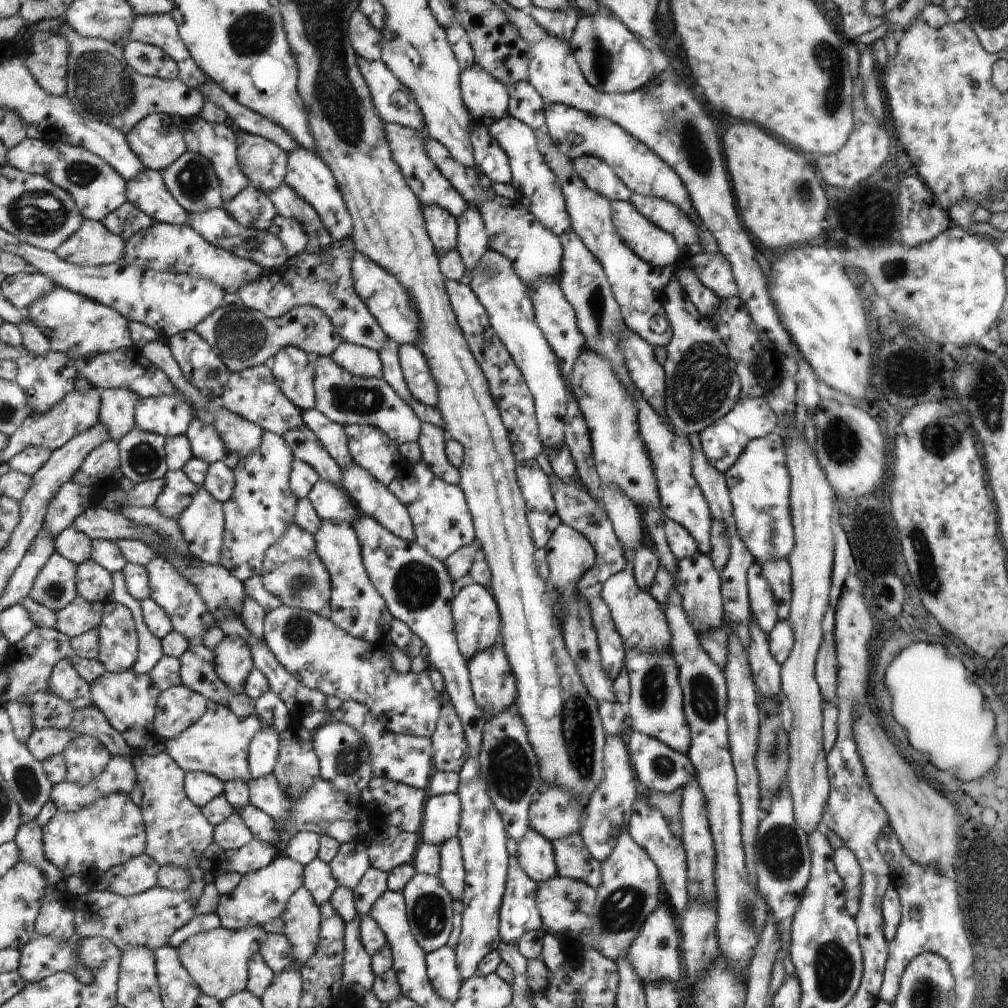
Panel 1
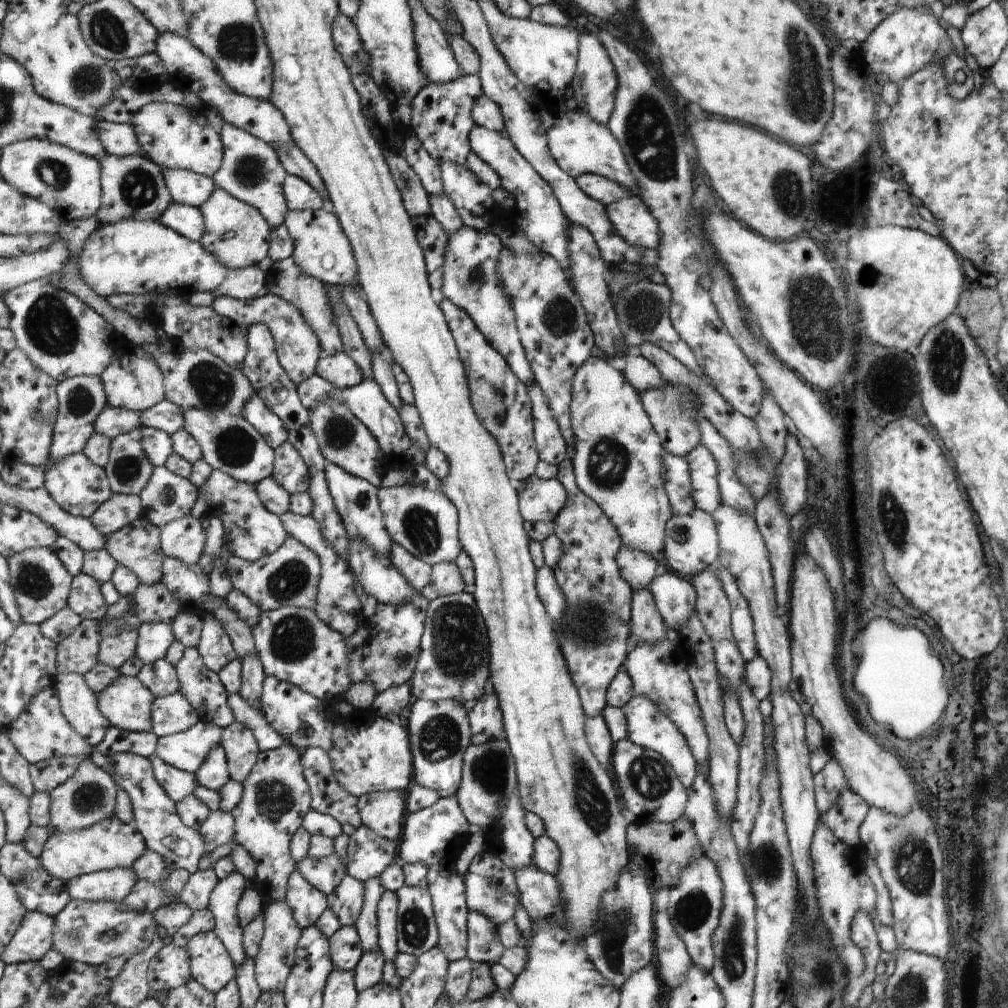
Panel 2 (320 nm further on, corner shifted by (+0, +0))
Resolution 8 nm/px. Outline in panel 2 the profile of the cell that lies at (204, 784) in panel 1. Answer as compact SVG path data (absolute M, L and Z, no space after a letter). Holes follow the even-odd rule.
M158 756L148 758L154 768L154 776L158 782L164 786L166 793L169 794L170 800L174 803L184 800L186 796L194 794L194 788L198 786L195 774L183 772L174 766L165 764Z

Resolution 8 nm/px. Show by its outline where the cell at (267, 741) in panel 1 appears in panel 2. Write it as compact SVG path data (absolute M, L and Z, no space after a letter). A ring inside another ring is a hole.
M234 721L222 729L220 745L224 748L228 760L230 779L242 783L252 774L261 752L256 734L247 728L246 724Z

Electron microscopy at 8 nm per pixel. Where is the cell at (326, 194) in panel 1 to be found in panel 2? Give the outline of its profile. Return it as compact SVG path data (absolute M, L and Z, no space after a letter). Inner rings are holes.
M288 175L284 184L285 198L289 211L314 211L322 209L325 203L322 194L301 177Z

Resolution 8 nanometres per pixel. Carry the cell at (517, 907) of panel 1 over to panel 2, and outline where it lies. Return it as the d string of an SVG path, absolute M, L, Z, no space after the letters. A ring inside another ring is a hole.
M484 851L471 860L470 868L463 876L466 886L466 905L470 911L486 916L496 926L514 920L516 906L520 904L516 874L506 866L501 856L492 856Z

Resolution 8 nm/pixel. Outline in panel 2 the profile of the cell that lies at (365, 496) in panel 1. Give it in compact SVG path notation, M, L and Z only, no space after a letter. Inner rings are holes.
M393 542L390 552L391 560L398 568L398 572L402 572L406 576L406 580L416 588L416 592L421 593L421 590L424 590L432 579L432 566L414 554L406 552L406 548L402 548L398 542Z

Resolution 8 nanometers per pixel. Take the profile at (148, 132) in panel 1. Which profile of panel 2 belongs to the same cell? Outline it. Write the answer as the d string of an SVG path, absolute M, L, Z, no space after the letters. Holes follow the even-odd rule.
M98 121L98 136L105 145L107 155L124 157L143 154L136 140L136 134L133 132L132 124Z

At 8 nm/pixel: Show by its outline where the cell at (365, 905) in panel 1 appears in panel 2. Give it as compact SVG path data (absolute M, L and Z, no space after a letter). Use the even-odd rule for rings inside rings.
M346 874L342 883L326 896L328 907L342 926L356 924L364 904L364 882Z

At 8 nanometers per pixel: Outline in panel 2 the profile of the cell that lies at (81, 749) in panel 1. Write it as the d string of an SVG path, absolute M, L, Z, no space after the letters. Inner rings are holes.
M84 758L78 764L78 769L71 778L68 778L60 786L56 786L50 792L53 797L53 806L50 807L50 830L62 830L62 832L74 832L89 828L92 824L97 824L114 814L114 798L116 798L116 788L112 776L104 770L100 770L90 758Z

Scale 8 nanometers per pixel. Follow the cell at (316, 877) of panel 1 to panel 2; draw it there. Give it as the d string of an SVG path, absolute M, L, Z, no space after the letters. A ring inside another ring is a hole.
M298 868L290 874L285 900L292 906L294 917L302 929L316 925L318 918L328 907L326 896L313 888L312 884L298 873Z

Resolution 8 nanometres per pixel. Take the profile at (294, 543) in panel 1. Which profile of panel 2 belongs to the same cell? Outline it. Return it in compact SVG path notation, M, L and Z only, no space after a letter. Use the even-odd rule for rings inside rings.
M213 470L206 484L198 490L206 494L206 502L209 500L209 509L205 511L205 514L217 514L222 520L226 546L228 550L232 550L233 556L256 562L276 553L290 537L281 518L269 512L262 504L256 486L235 480L230 474L225 474L220 470Z

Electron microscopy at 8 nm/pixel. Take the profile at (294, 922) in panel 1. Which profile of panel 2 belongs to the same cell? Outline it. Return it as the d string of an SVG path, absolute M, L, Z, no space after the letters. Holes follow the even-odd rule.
M286 900L272 902L263 910L262 916L265 921L265 936L258 948L258 956L253 960L256 983L262 993L282 992L297 960L296 950L302 928L298 926L292 906Z

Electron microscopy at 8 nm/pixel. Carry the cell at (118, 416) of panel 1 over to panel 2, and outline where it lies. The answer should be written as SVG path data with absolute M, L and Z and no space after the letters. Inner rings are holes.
M120 354L118 358L112 360L100 378L104 382L109 407L124 408L140 413L165 400L164 373L153 358L148 360L138 354Z

